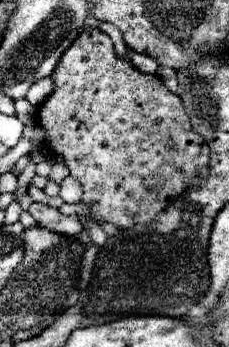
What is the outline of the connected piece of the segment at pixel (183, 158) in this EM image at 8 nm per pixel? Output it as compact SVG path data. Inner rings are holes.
M93 28L93 30L83 30L77 40L63 52L57 68L53 70L51 74L53 78L53 94L41 104L39 108L39 126L45 130L45 140L43 140L43 150L47 150L49 154L55 154L55 156L63 156L69 172L73 178L79 180L81 188L83 188L83 198L81 198L81 204L85 204L89 208L91 214L99 216L101 220L105 222L111 222L115 224L117 228L131 228L135 224L149 224L159 212L163 212L177 196L181 196L191 184L201 184L205 182L205 178L209 178L209 146L207 142L191 128L191 122L189 122L189 116L181 104L181 98L173 92L169 92L169 88L155 76L155 74L145 74L137 68L133 68L133 64L125 58L121 58L117 52L115 52L115 46L111 42L111 38L101 32L99 28Z

